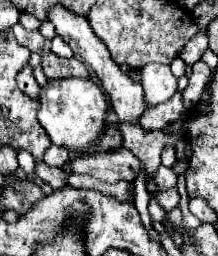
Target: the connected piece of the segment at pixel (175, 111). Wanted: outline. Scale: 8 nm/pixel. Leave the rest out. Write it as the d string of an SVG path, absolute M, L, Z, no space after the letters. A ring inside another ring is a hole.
M177 92L173 96L173 100L169 100L167 104L147 108L147 112L143 112L143 116L141 116L141 126L143 126L143 130L163 130L165 124L179 120L179 116L183 116L183 112L185 112L183 98L181 98L181 92Z

